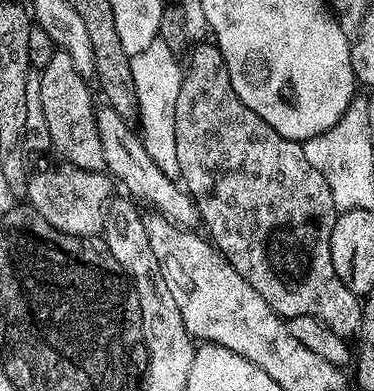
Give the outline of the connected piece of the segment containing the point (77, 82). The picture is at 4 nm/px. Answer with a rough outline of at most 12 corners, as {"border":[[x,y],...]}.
{"border":[[55,50],[40,69],[53,151],[80,170],[106,167],[87,77]]}

